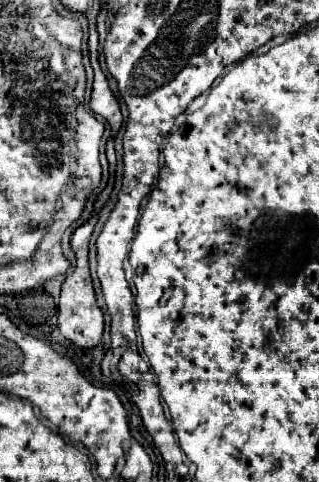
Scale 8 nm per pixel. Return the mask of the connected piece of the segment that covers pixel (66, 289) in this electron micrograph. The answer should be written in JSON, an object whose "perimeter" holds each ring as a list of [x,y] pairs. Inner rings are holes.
{"perimeter":[[[91,216],[87,224],[83,224],[81,228],[77,228],[71,236],[71,248],[75,252],[75,270],[73,274],[67,276],[67,280],[61,286],[61,300],[59,300],[59,332],[73,342],[77,348],[95,348],[97,344],[101,344],[103,340],[103,312],[97,306],[95,300],[95,292],[93,292],[93,282],[91,282],[91,274],[89,274],[89,262],[87,262],[87,254],[89,254],[89,236],[93,234],[93,228],[97,224],[97,216]]]}

